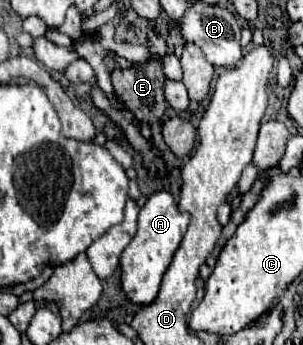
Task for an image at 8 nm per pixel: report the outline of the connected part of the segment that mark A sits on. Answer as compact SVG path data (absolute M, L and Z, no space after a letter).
M155 191L139 211L139 225L133 241L121 253L121 289L137 305L149 305L161 285L161 277L171 263L179 241L189 225L189 213L181 213L169 191Z

